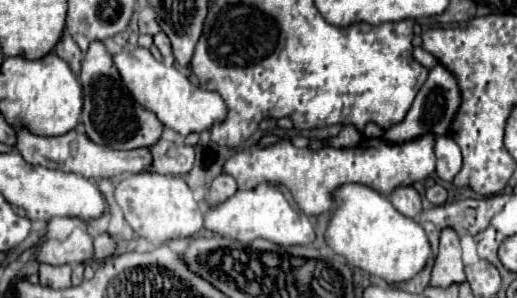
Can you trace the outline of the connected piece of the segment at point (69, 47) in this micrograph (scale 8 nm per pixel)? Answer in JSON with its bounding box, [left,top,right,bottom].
[55,34,83,74]

